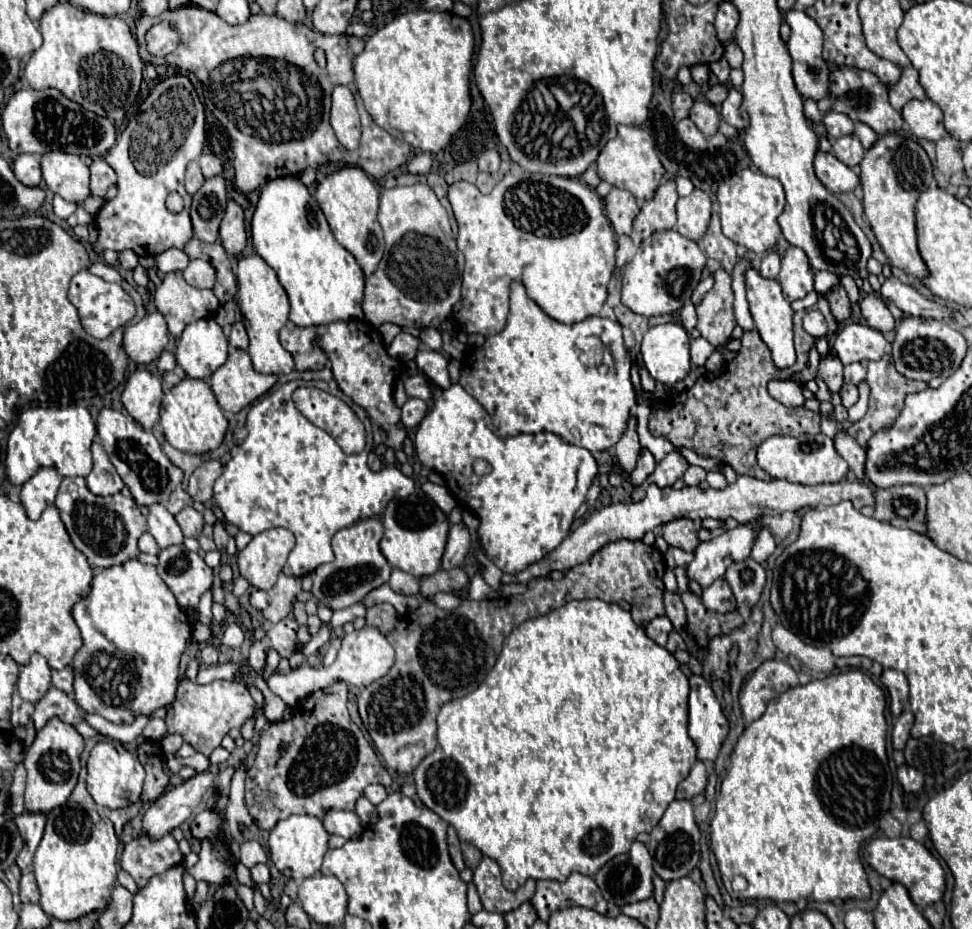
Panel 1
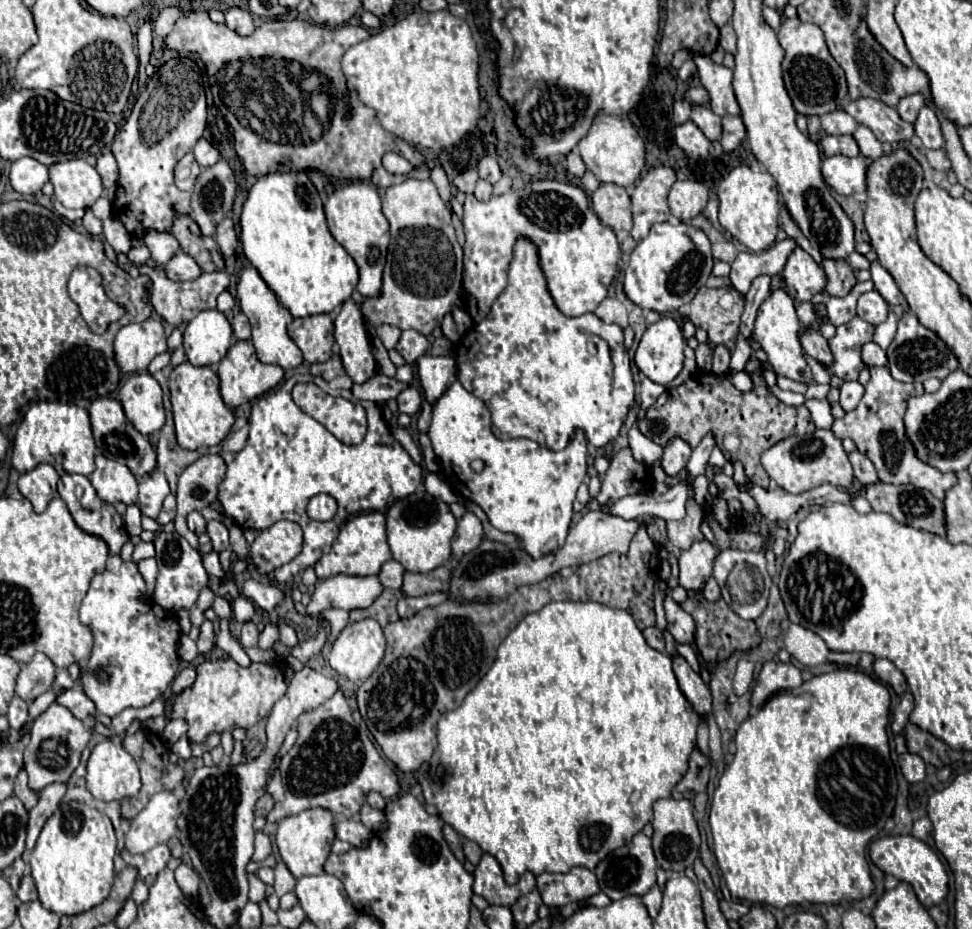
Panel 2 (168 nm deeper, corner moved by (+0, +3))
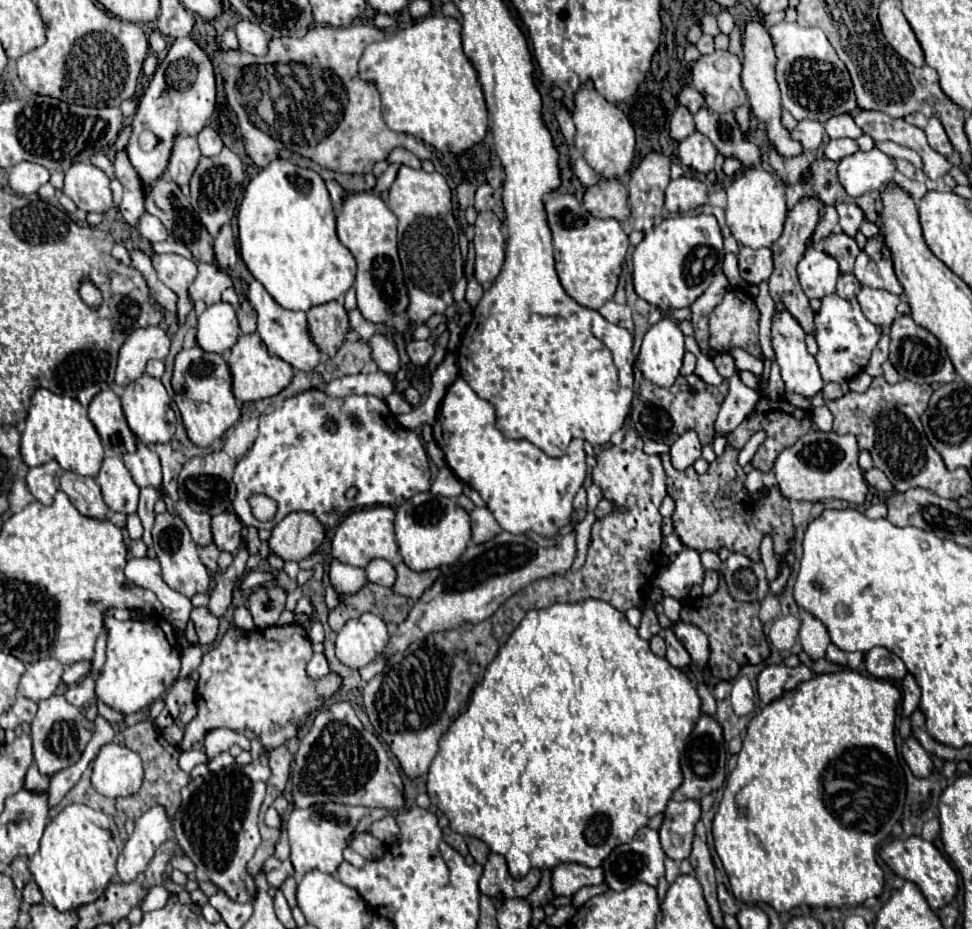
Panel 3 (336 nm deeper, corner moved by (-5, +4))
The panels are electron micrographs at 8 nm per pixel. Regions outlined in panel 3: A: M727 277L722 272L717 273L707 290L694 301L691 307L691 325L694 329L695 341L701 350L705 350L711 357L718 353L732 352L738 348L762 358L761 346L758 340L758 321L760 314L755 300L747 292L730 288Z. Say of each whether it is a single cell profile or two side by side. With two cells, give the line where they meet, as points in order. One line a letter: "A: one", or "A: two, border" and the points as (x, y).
A: two, border (730, 289), (722, 296), (720, 302), (712, 310), (707, 322), (708, 346), (717, 353)

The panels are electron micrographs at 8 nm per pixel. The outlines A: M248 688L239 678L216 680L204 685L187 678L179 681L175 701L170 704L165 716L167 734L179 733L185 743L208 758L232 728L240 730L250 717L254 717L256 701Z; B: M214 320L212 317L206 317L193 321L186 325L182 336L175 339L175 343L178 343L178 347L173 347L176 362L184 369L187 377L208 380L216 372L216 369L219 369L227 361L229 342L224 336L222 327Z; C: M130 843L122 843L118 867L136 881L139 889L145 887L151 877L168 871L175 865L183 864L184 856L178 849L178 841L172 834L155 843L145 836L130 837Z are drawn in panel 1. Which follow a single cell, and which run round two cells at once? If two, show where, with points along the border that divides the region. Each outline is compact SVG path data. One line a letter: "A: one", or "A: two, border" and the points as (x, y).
A: one
B: one
C: one

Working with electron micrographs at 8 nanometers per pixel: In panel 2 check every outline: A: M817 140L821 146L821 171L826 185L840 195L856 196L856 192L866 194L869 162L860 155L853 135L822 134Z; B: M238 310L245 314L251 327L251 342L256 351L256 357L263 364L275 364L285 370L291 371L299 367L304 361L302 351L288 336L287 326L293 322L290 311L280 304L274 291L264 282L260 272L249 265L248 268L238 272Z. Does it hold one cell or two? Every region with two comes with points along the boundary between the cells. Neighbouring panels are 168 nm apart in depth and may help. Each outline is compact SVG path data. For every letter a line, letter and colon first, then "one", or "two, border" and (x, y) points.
A: two, border (861, 155), (847, 156), (835, 154), (823, 157)
B: one

